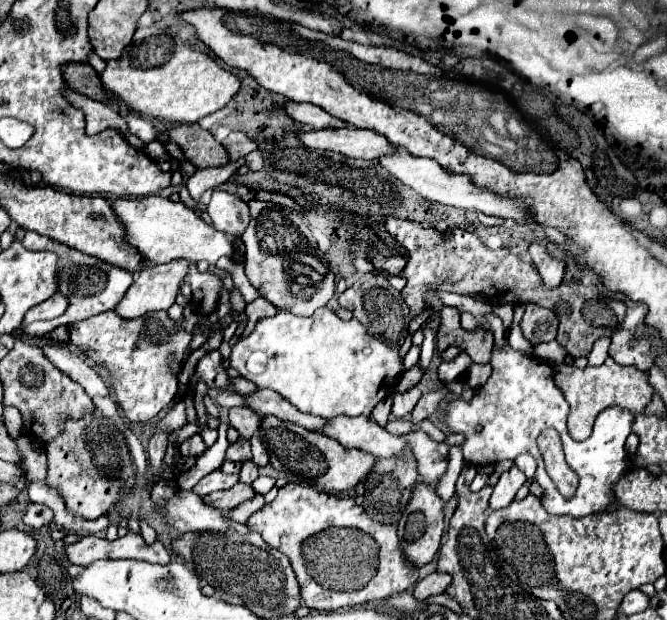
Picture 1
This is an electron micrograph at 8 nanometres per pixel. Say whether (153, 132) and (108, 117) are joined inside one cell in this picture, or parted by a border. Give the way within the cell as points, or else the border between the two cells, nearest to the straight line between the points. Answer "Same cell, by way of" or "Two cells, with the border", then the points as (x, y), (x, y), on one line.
Two cells, with the border (124, 116), (130, 133), (137, 135), (137, 137), (139, 137), (146, 144)

